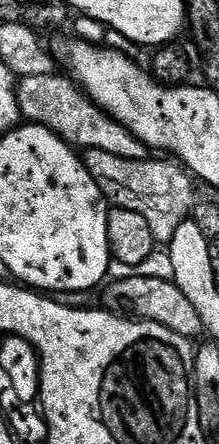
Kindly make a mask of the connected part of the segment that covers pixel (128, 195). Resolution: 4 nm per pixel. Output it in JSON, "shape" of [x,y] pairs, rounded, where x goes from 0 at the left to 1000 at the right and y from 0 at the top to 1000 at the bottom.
{"shape":[[[452,338],[388,340],[384,363],[420,405],[438,405],[489,457],[548,473],[639,477],[639,486],[676,495],[676,514],[694,514],[708,547],[776,547],[785,532],[804,532],[804,514],[822,514],[822,505],[872,489],[895,462],[895,410],[826,372],[776,360],[566,360]]]}

